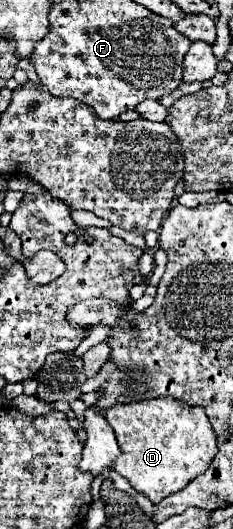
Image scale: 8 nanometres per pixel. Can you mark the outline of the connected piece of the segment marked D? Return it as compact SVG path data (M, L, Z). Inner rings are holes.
M171 396L113 406L105 412L107 422L117 434L121 448L113 468L129 480L129 484L149 496L153 504L183 490L197 474L203 474L217 454L217 438L213 426L199 406L187 406Z

